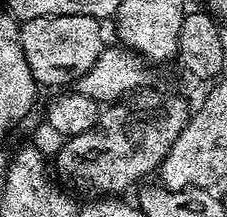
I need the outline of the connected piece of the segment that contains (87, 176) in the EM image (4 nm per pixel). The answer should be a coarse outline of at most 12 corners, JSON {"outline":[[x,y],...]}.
{"outline":[[140,89],[70,136],[53,167],[107,197],[163,163],[179,95]]}

